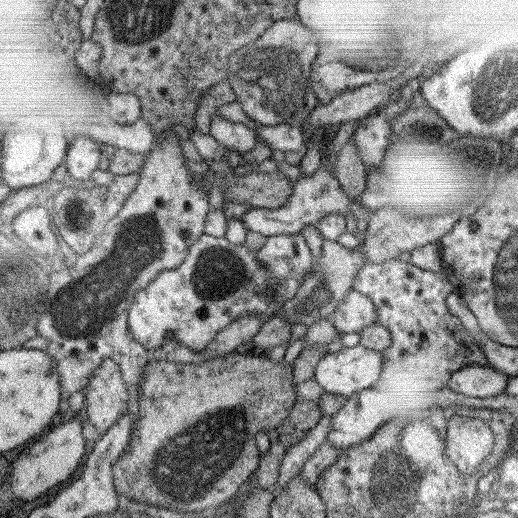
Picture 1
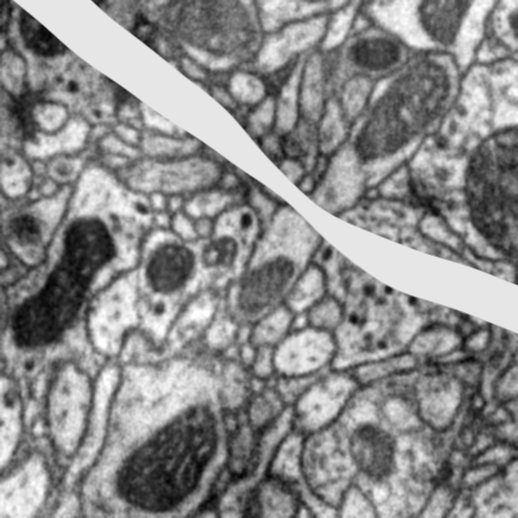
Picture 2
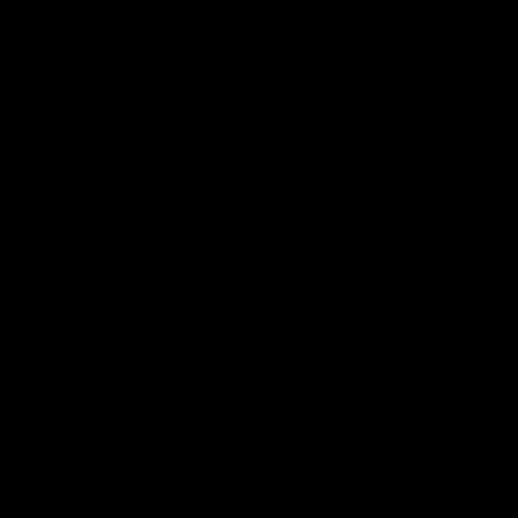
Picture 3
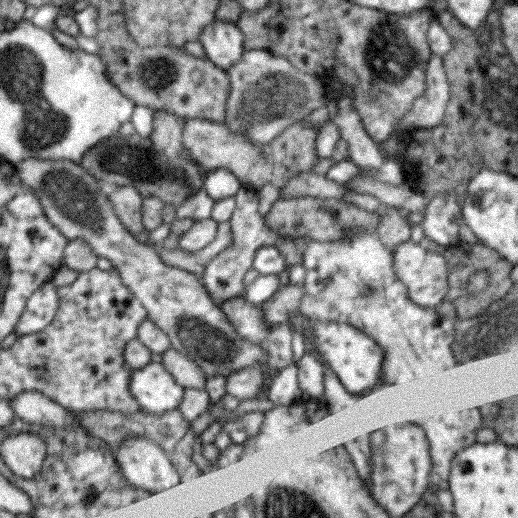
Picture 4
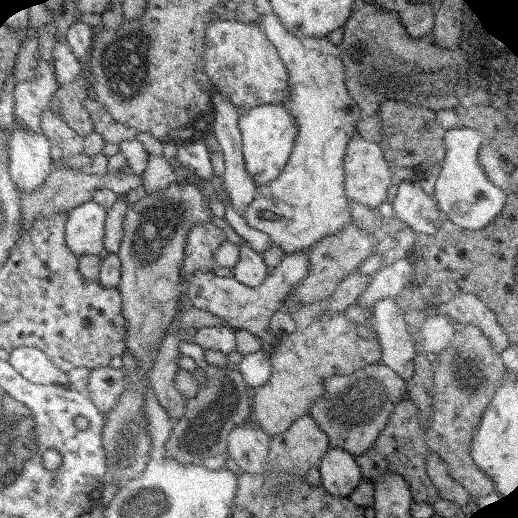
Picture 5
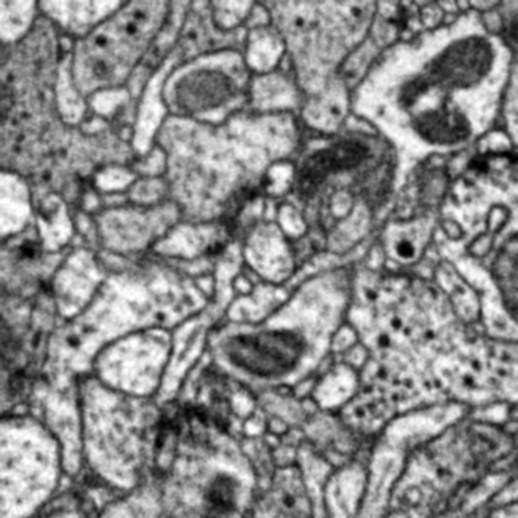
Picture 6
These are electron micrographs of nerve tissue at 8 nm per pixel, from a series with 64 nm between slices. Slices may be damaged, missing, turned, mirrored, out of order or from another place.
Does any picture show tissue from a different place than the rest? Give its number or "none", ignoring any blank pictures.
none

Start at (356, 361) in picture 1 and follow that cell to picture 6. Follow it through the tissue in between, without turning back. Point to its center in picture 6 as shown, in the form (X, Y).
(334, 392)

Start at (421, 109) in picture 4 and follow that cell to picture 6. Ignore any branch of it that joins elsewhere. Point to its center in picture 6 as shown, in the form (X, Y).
(73, 109)

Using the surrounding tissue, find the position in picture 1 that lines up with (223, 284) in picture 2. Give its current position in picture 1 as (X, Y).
(270, 298)

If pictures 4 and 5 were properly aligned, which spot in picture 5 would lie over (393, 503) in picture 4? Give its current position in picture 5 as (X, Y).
(219, 33)

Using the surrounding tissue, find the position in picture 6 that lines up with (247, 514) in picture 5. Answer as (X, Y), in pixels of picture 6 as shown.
(366, 62)

